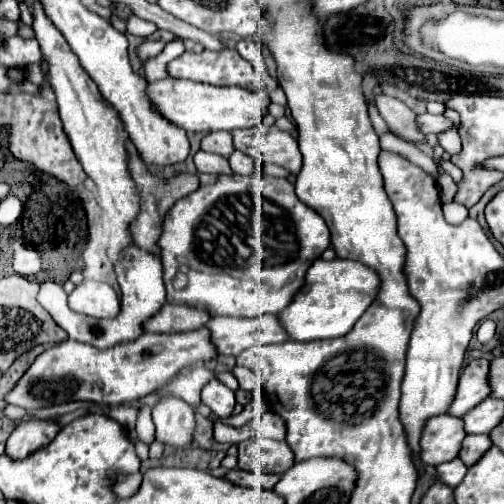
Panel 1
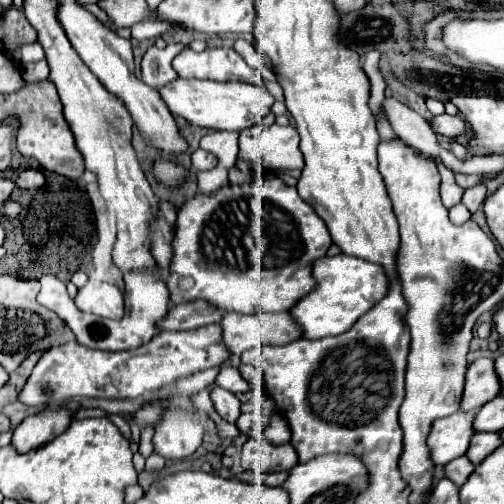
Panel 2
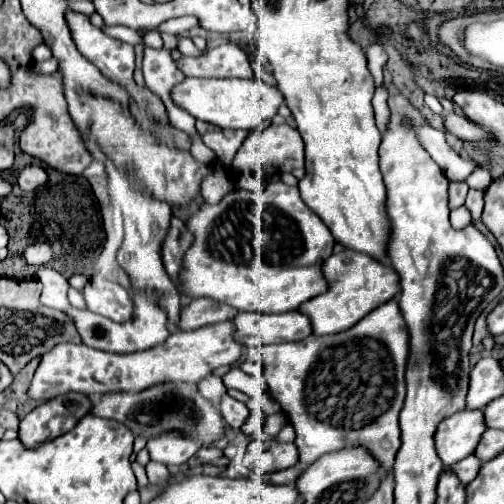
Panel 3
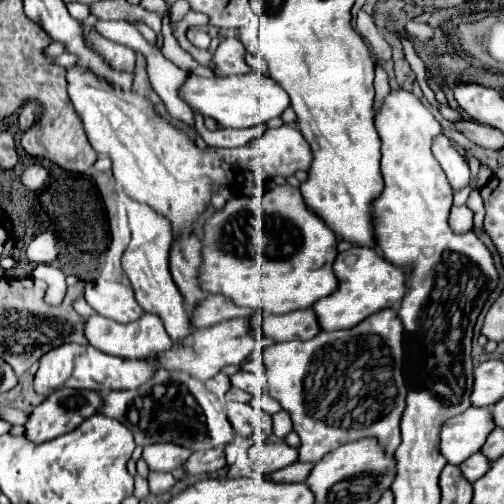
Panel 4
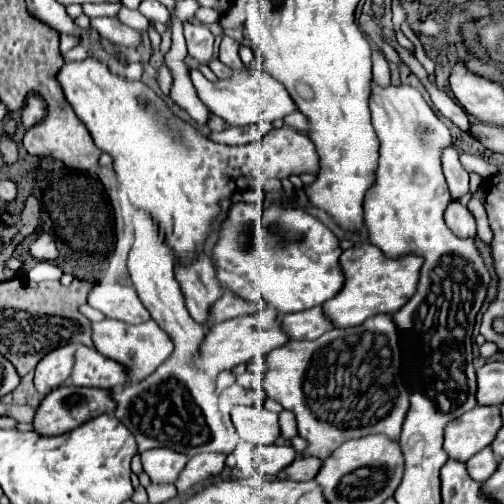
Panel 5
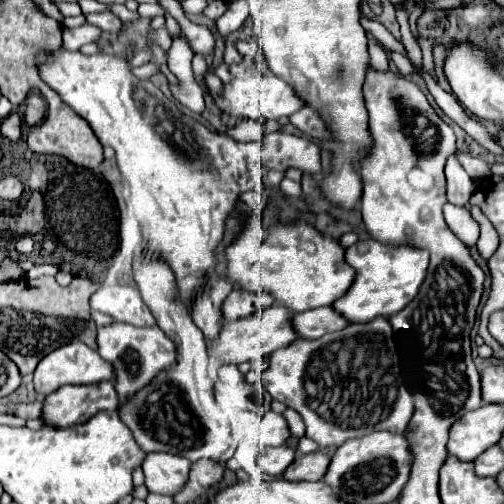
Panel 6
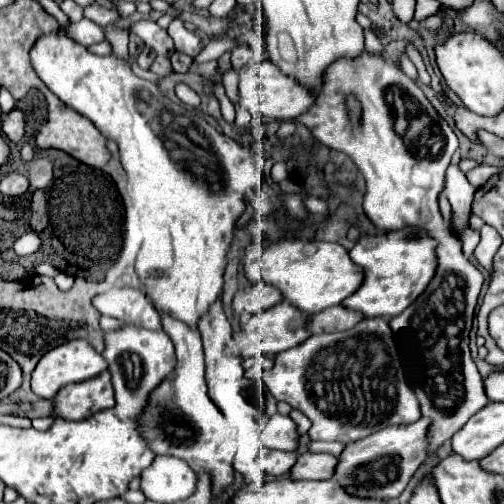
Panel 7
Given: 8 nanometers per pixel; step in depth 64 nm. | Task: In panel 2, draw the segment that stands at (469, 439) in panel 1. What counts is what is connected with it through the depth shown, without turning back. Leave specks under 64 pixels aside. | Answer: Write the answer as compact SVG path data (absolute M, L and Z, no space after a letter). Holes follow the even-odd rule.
M478 432L472 436L472 444L470 444L466 456L468 456L468 460L472 460L472 464L480 464L500 444L502 442L500 442L498 432Z

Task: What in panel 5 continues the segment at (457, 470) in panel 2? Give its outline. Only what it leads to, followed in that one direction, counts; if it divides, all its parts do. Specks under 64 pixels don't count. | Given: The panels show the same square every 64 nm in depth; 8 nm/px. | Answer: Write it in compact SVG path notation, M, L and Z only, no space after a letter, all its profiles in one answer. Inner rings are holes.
M484 448L480 450L476 456L472 456L472 460L466 462L466 468L468 468L468 474L472 476L472 480L476 482L482 482L486 480L498 466L498 460L496 456L492 454L490 448Z

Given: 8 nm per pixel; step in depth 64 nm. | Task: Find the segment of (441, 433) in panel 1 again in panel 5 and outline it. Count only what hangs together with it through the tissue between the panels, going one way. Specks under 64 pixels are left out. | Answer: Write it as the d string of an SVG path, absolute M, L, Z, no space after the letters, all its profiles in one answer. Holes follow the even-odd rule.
M476 406L444 428L444 450L448 458L466 462L486 448L502 426L498 406Z

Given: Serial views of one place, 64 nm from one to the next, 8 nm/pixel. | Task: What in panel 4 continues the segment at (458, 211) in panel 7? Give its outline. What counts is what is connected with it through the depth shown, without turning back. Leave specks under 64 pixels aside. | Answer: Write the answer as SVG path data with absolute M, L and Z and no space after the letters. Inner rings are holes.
M440 134L436 136L436 140L432 140L432 154L434 158L440 162L442 170L448 176L448 182L452 186L452 190L460 190L468 184L470 178L470 166L468 162L450 146L450 140Z

